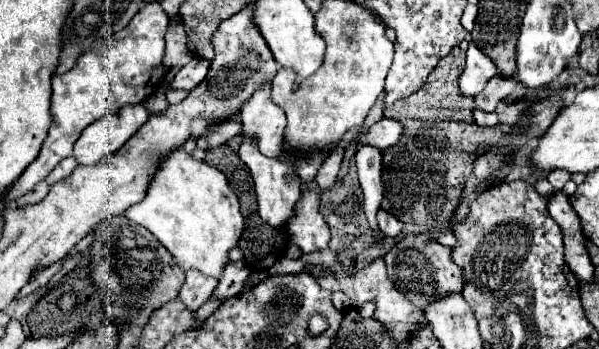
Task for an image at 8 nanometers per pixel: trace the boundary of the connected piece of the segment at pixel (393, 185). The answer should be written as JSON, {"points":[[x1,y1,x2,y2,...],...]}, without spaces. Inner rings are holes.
{"points":[[455,46,443,58,443,62,439,62,435,66,427,84,421,90,417,90,409,98,397,100,393,106,387,106,383,110,385,118,393,118,393,120,401,122,403,136,399,138,397,146,383,150,385,174,381,174,381,180,383,180,381,208,391,212,395,218,399,218,405,224,415,222,421,226,447,226,451,222,457,206,461,204,461,192,465,188,465,178,457,180,459,170,455,164,457,162,473,162,473,158,477,158,477,154,485,154,485,150,489,150,489,146,495,146,495,144,501,146,501,138,505,138,505,134,499,128,479,128,475,124,473,98,463,98,457,90,457,78,463,70,465,70,465,52,461,52,459,46]]}

